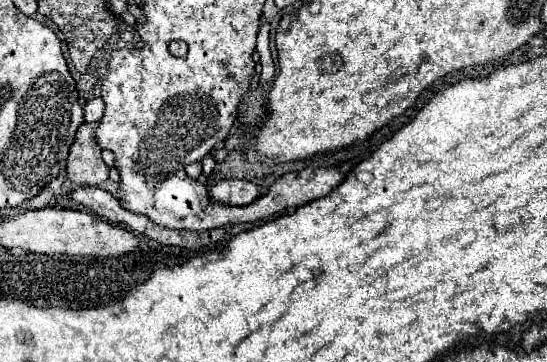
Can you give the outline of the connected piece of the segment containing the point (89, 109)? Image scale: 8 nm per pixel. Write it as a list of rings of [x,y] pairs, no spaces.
[[[94,98],[88,102],[88,106],[84,106],[84,122],[98,122],[102,114],[104,114],[102,98]]]

